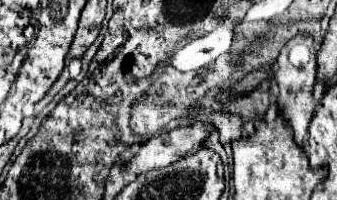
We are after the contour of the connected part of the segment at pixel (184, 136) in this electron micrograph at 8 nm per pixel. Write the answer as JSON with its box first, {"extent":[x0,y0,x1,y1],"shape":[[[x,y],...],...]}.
{"extent":[127,119,215,175],"shape":[[[197,119],[187,127],[177,127],[169,133],[155,135],[141,145],[139,153],[131,159],[127,169],[129,173],[141,175],[141,173],[147,173],[149,169],[167,167],[187,155],[197,153],[197,149],[203,147],[205,139],[213,131],[215,129],[211,123]]]}

